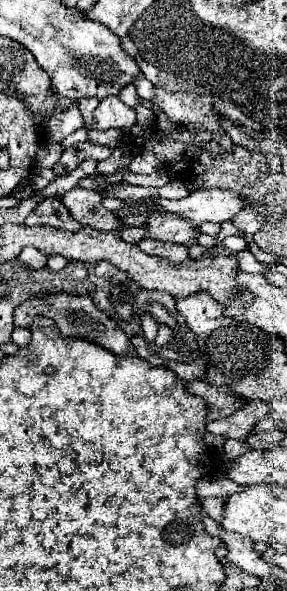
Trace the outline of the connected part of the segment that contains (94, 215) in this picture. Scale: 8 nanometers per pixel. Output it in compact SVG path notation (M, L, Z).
M72 188L62 196L62 204L70 210L72 218L82 226L92 226L96 230L106 230L106 232L122 230L128 226L128 224L122 224L114 216L114 212L108 212L102 206L102 196L94 190Z

